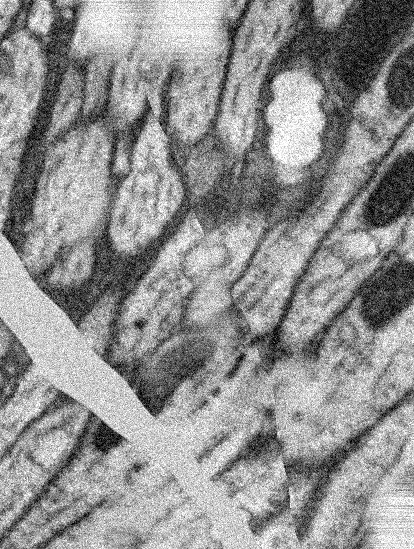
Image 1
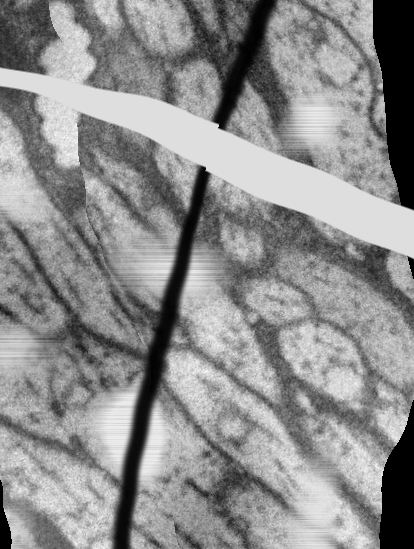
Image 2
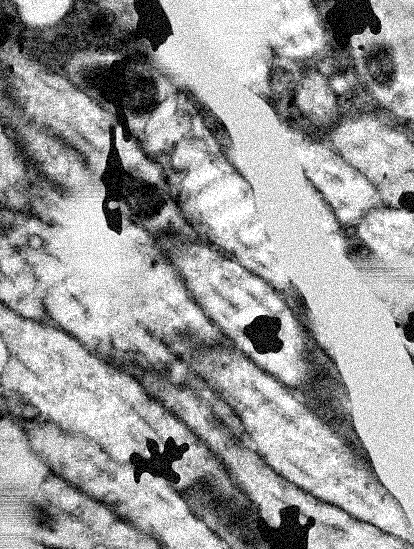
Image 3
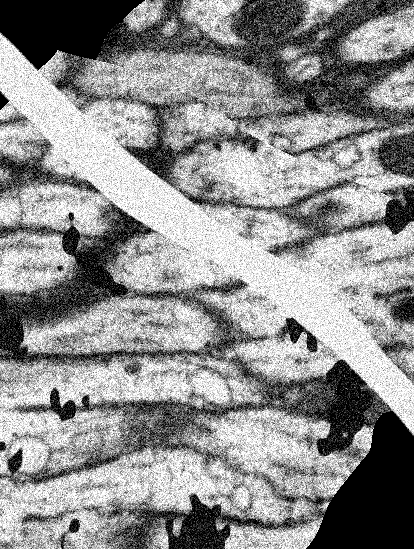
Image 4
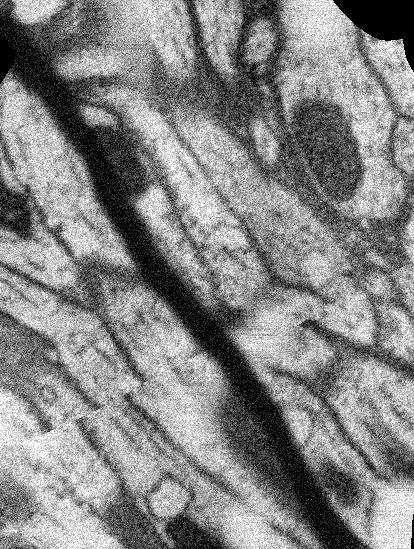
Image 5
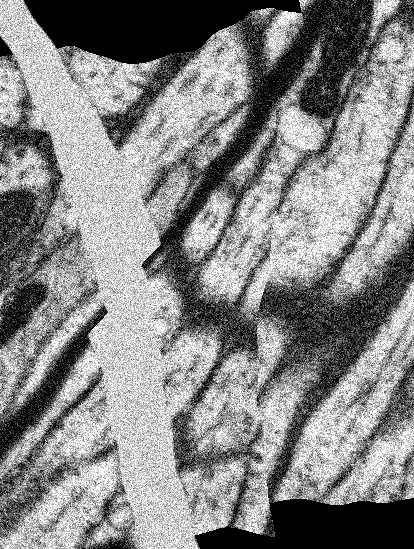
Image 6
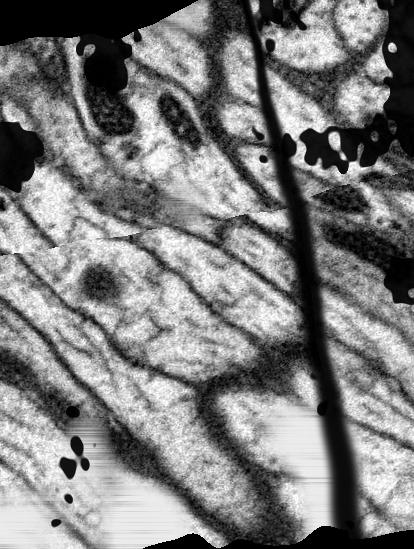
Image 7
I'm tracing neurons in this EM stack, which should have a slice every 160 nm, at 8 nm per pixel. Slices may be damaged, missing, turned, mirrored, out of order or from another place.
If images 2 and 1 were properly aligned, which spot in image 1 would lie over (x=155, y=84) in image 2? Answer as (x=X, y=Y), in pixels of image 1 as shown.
(x=216, y=125)

